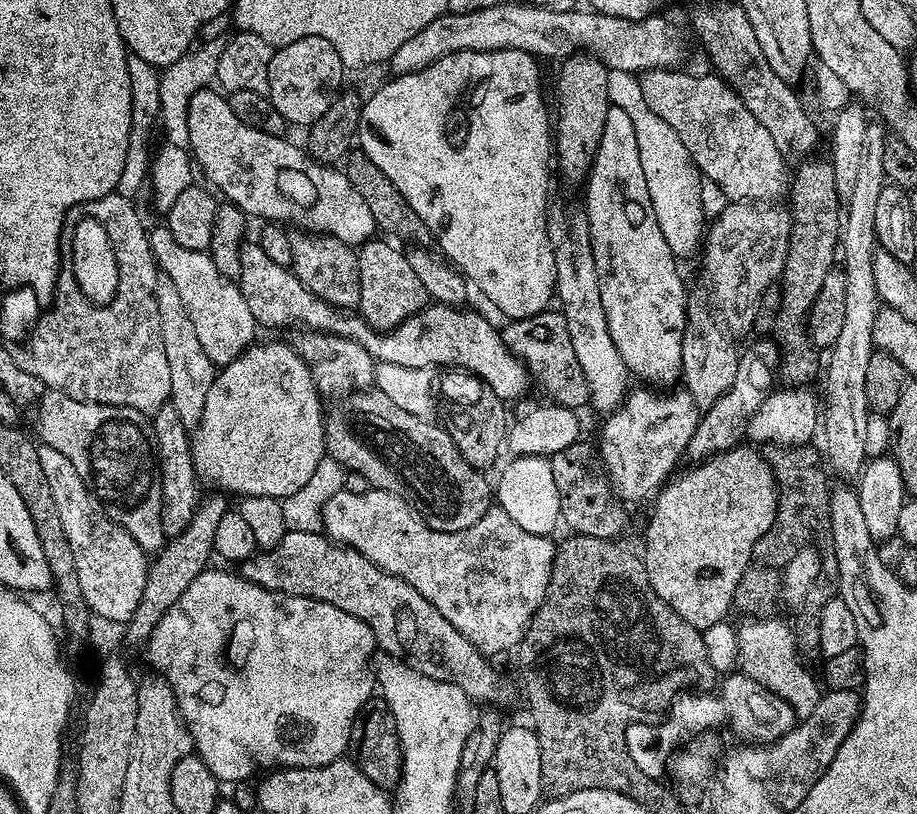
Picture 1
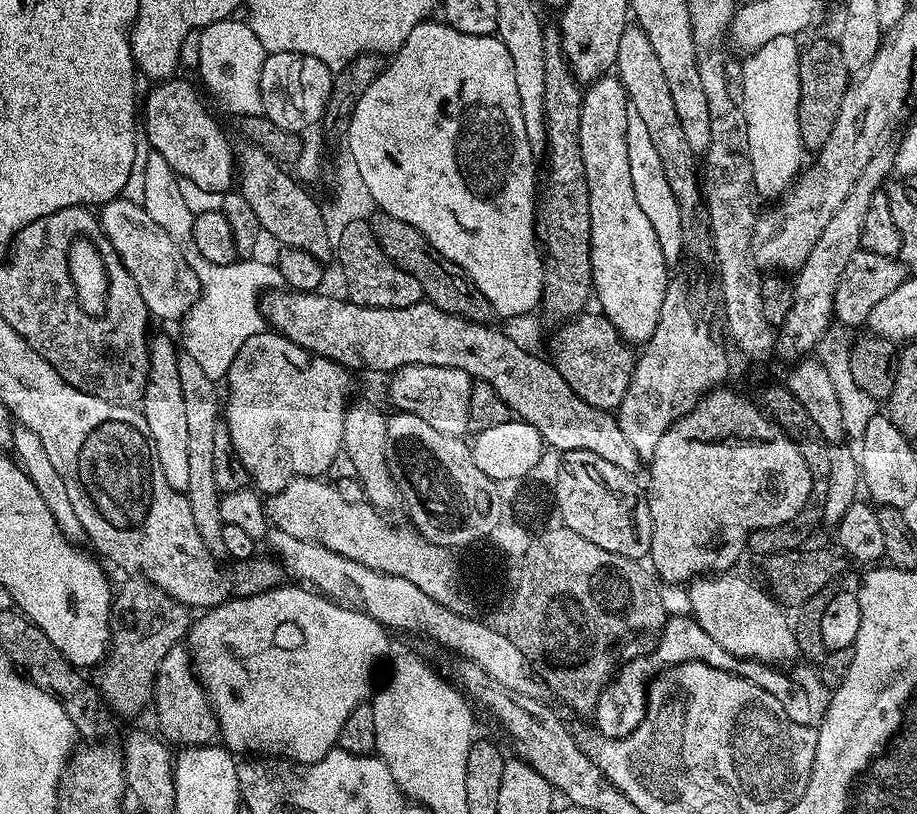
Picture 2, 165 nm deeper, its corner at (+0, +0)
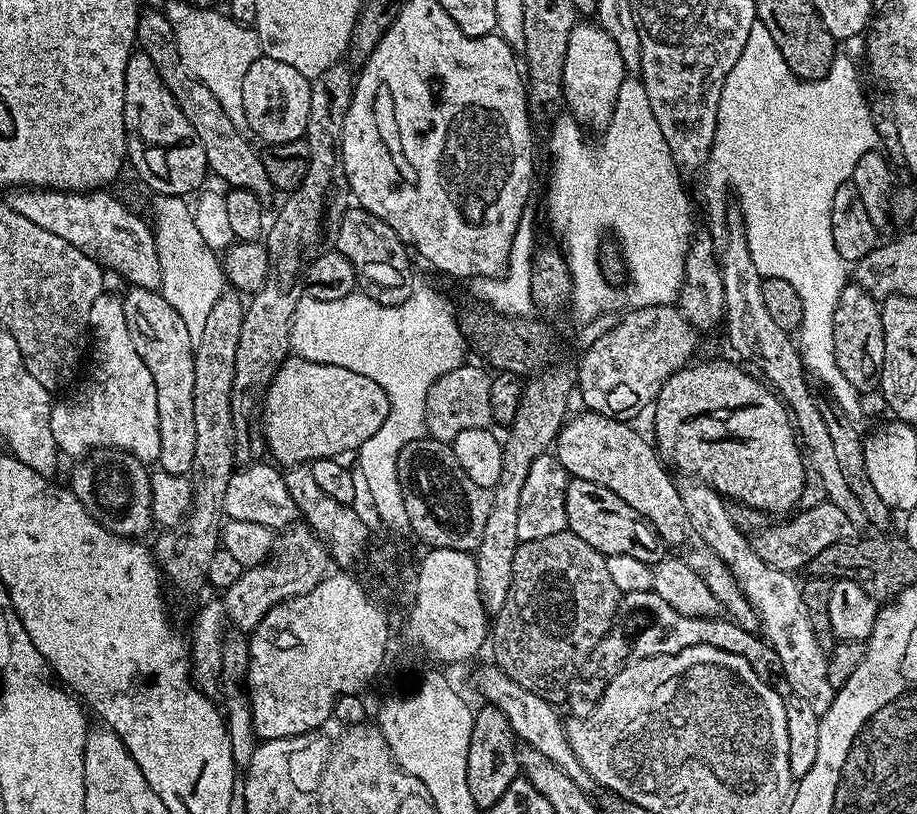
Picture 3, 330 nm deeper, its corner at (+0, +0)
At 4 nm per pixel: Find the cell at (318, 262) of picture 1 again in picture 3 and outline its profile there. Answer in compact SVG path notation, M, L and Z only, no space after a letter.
M141 11L136 17L136 44L139 51L154 62L154 70L158 70L158 78L166 82L166 90L174 94L174 102L182 114L194 126L194 134L198 134L198 142L206 150L206 162L208 171L214 177L225 180L228 188L241 188L250 190L261 198L267 198L274 192L271 181L266 174L266 166L260 161L260 152L252 149L252 144L240 133L241 129L233 123L231 118L222 110L222 104L206 86L202 86L200 80L195 80L186 70L182 58L178 54L177 39L174 36L174 29L164 16L163 11L156 12Z

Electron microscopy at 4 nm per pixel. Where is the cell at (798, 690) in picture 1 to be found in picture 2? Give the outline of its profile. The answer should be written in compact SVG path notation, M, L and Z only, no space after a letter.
M713 574L697 578L687 585L693 620L722 650L730 650L743 660L757 660L773 666L788 666L797 659L793 621L785 609L767 591L755 588L736 574Z

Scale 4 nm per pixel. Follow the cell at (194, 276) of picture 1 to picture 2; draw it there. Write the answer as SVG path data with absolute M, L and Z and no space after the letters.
M121 198L109 200L99 209L98 219L103 239L105 241L108 239L107 243L119 254L130 278L134 278L134 282L138 286L138 294L142 294L142 302L146 302L149 313L155 319L157 316L160 320L183 321L200 296L200 283L194 270L188 265L188 256L180 253L181 245L170 238L170 234L166 234L166 230L162 230L162 226L158 226L158 222L154 222L154 218L150 218L150 214L146 214L144 205L135 205L133 202L124 201Z

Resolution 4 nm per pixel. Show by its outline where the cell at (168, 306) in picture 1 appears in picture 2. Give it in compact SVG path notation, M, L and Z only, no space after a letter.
M187 354L181 355L178 362L178 379L182 381L182 399L186 401L186 427L188 427L189 476L186 495L190 511L194 514L194 526L213 554L225 551L222 542L224 520L220 516L220 497L222 493L214 482L214 433L222 418L222 392L217 381L206 378L202 366Z

